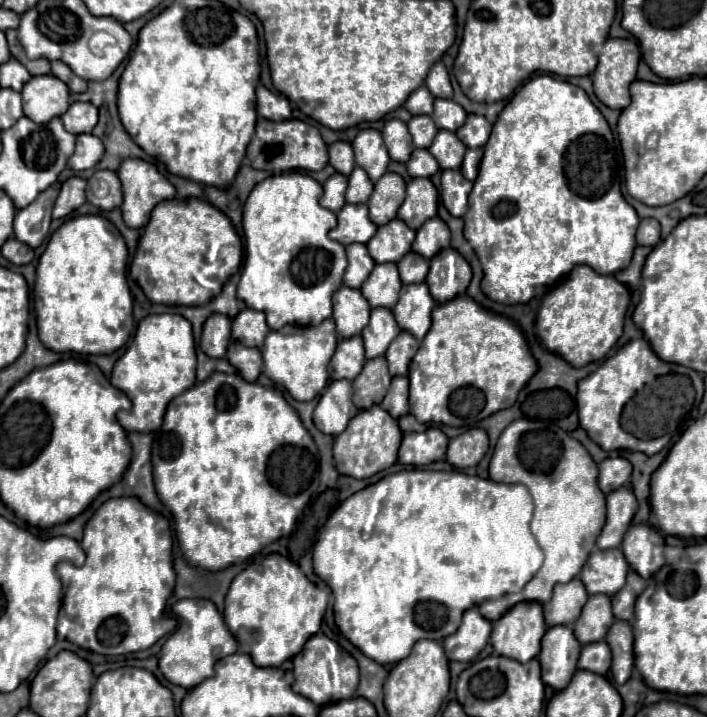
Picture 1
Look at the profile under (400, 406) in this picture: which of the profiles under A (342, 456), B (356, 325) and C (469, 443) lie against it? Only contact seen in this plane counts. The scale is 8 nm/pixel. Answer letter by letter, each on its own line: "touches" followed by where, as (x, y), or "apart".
A: touches (387, 412)
B: apart
C: apart

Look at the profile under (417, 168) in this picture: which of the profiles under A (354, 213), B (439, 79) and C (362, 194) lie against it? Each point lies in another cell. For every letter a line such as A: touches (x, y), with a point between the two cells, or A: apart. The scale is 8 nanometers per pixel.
A: apart
B: apart
C: apart

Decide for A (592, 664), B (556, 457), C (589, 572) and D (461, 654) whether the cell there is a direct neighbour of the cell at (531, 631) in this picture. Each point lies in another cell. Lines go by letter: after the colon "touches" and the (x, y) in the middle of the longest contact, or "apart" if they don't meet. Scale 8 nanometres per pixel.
A: apart
B: touches (517, 604)
C: apart
D: touches (491, 632)

